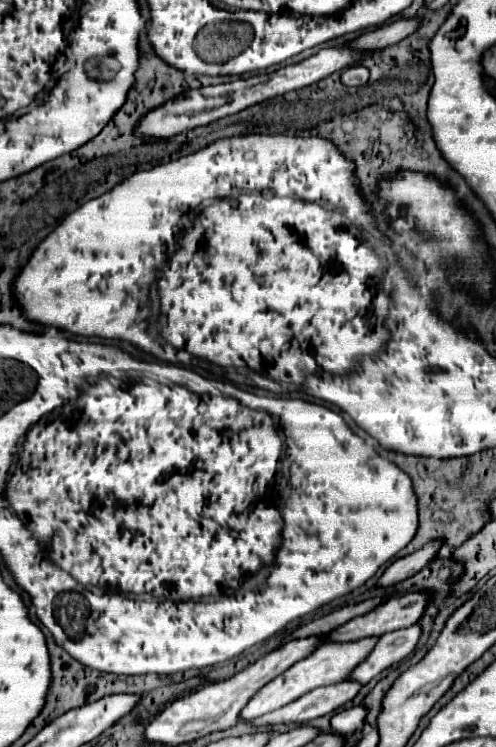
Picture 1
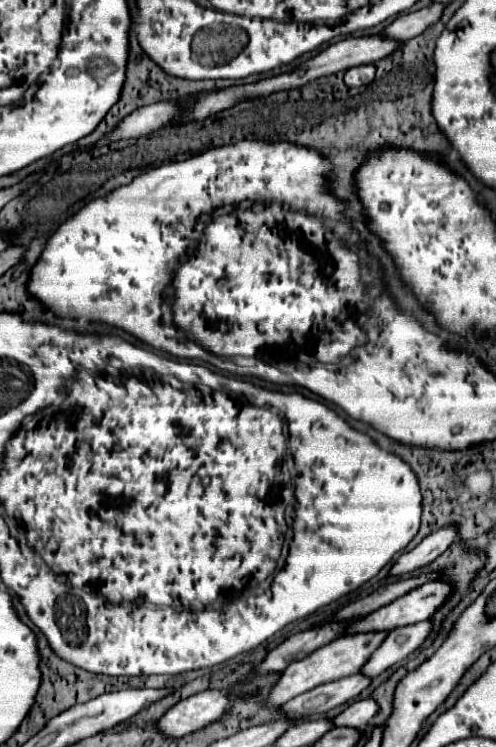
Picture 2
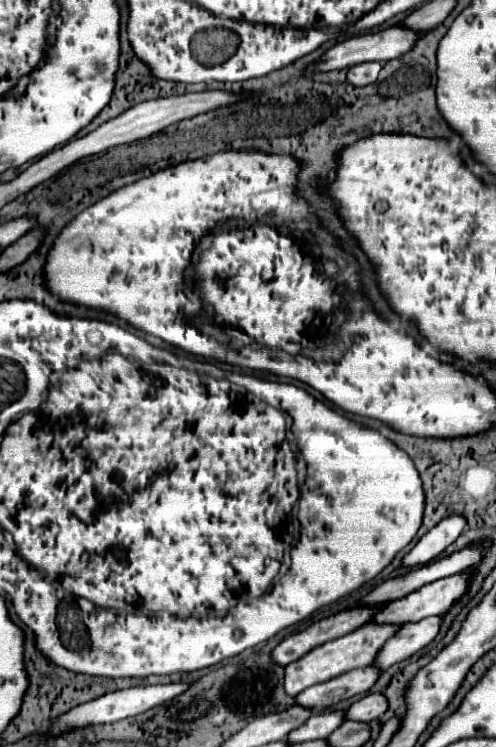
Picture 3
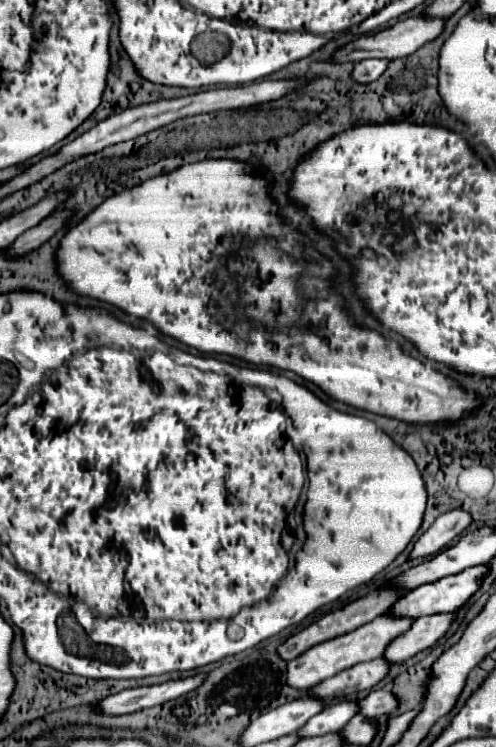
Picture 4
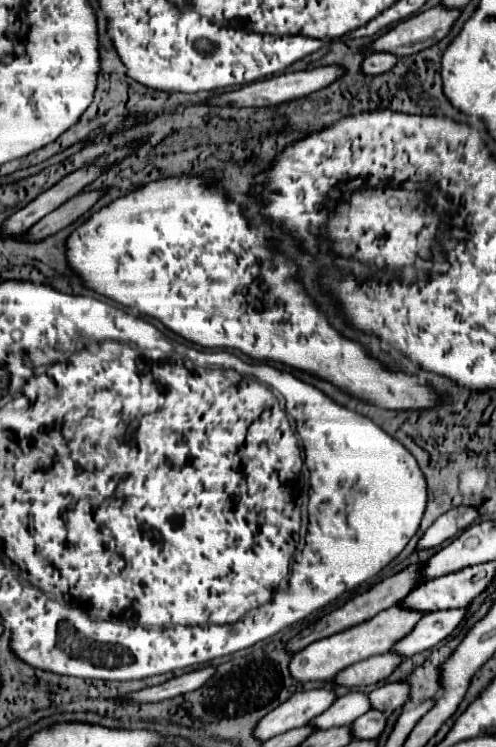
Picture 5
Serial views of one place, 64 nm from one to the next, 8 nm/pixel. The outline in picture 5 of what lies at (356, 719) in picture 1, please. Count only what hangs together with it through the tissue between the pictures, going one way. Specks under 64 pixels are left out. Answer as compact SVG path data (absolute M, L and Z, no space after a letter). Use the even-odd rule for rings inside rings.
M404 680L384 684L370 692L372 708L382 710L382 712L394 712L402 704L406 704L408 698L410 698L410 684Z

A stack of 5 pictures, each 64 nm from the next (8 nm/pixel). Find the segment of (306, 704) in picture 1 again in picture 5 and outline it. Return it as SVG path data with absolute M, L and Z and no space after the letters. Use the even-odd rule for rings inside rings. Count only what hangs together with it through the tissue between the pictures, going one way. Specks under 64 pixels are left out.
M384 652L368 660L356 662L350 668L342 670L334 680L342 686L370 686L386 680L404 658L398 652Z

